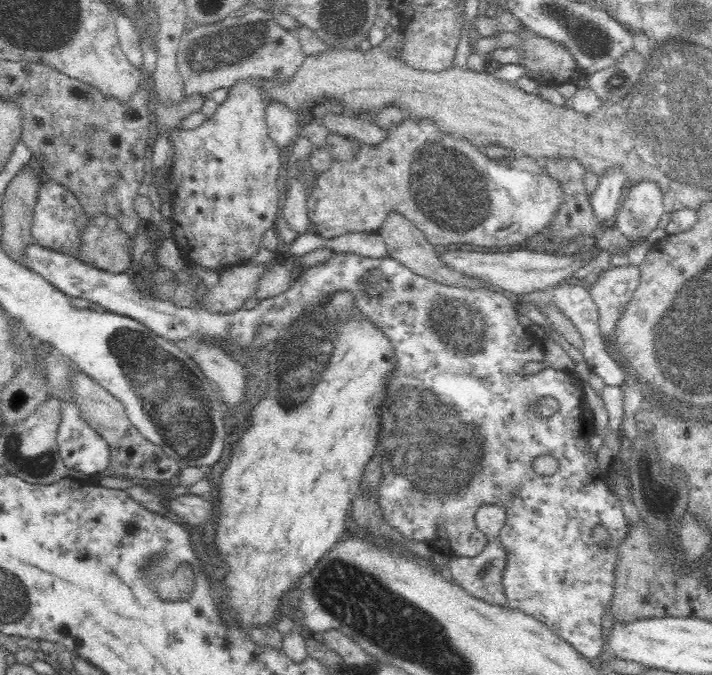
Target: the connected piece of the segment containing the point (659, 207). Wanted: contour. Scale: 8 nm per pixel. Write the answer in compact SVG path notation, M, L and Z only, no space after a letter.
M644 179L633 183L629 188L628 194L625 195L623 205L618 215L613 221L613 225L620 229L620 232L628 238L628 240L636 238L646 238L652 230L658 228L658 222L665 212L663 207L663 196L658 183Z

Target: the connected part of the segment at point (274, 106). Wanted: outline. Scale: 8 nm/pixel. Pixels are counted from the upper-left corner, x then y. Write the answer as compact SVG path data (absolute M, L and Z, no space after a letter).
M271 101L271 103L265 108L265 119L267 122L267 131L269 132L270 138L272 141L274 141L274 145L276 147L280 148L280 150L285 148L291 148L291 147L285 147L285 146L292 146L293 142L295 141L295 138L300 136L300 130L301 130L301 124L300 121L300 115L297 114L296 111L292 111L292 109L288 108L284 103L280 101Z

